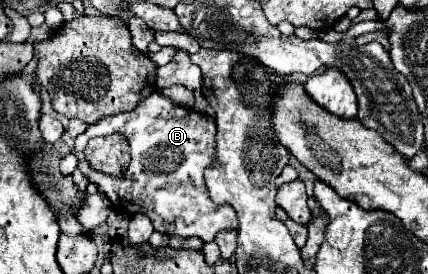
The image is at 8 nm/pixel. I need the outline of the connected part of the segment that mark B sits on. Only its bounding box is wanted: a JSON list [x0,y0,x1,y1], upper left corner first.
[73,93,237,243]

